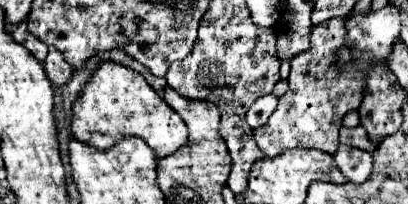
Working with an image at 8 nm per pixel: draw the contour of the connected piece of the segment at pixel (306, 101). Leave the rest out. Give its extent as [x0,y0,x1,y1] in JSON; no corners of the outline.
[252,17,362,157]

